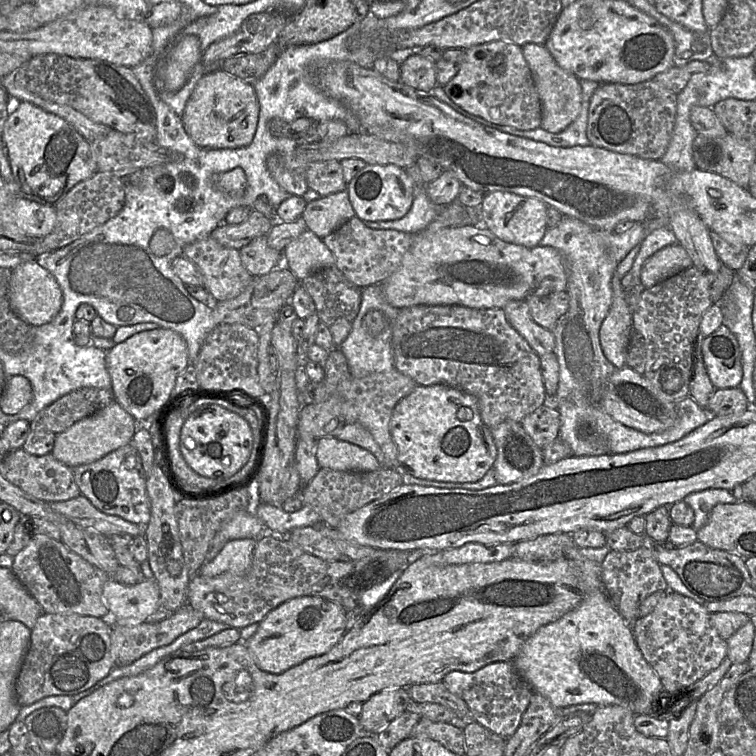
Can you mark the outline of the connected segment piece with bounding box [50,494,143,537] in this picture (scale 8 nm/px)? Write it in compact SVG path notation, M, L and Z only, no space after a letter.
M83 494L66 500L51 502L51 507L73 522L106 535L124 532L135 537L143 534L143 526L125 520L117 515L106 514L96 508Z

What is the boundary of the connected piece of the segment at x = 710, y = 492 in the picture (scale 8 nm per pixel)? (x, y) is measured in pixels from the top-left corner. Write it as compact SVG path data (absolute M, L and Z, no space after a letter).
M709 488L688 494L683 501L694 510L694 521L691 527L696 532L706 524L714 506L738 502L731 491L717 488Z

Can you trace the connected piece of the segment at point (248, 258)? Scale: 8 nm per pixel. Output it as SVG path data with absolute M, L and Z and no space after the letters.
M266 235L258 236L239 250L245 269L253 276L262 276L283 264L282 251L270 247Z

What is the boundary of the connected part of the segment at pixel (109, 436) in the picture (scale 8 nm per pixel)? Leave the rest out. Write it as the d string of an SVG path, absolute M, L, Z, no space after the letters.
M114 401L92 415L77 421L67 430L56 434L51 454L71 468L92 463L129 444L136 431L137 420L117 401Z

